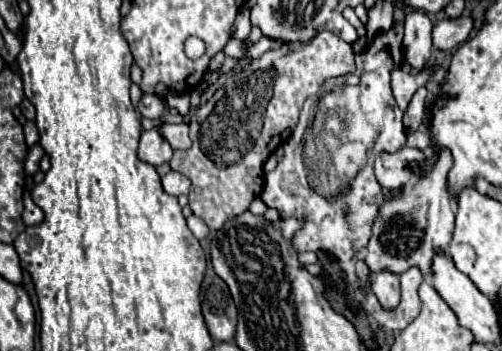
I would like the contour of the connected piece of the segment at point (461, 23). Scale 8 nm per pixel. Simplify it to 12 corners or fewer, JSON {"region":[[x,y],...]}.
{"region":[[471,17],[441,19],[433,45],[455,49],[469,37]]}

